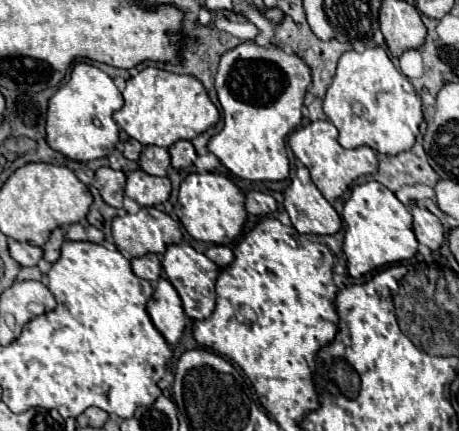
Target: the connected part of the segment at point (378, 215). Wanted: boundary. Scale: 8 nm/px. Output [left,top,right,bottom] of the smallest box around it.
[343,181,419,279]

